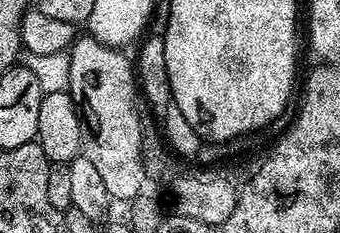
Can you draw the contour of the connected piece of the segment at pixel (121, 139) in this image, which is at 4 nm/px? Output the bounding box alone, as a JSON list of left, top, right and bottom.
[67,36,147,204]

